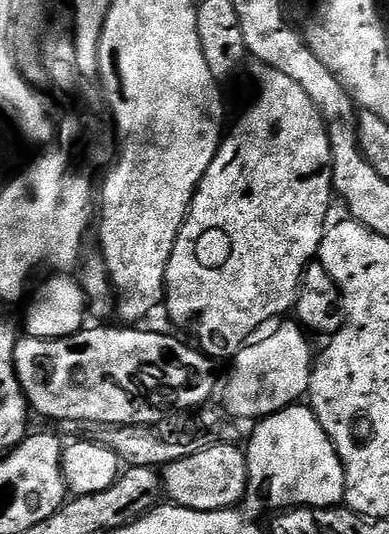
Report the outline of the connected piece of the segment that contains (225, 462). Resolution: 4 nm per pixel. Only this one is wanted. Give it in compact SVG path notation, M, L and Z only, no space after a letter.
M212 442L212 445L201 447L200 451L194 454L182 458L182 462L170 462L169 464L163 465L162 468L162 492L165 497L171 503L175 504L178 508L188 508L191 512L217 512L223 508L235 508L241 503L248 495L248 457L243 447L237 446L232 442Z

